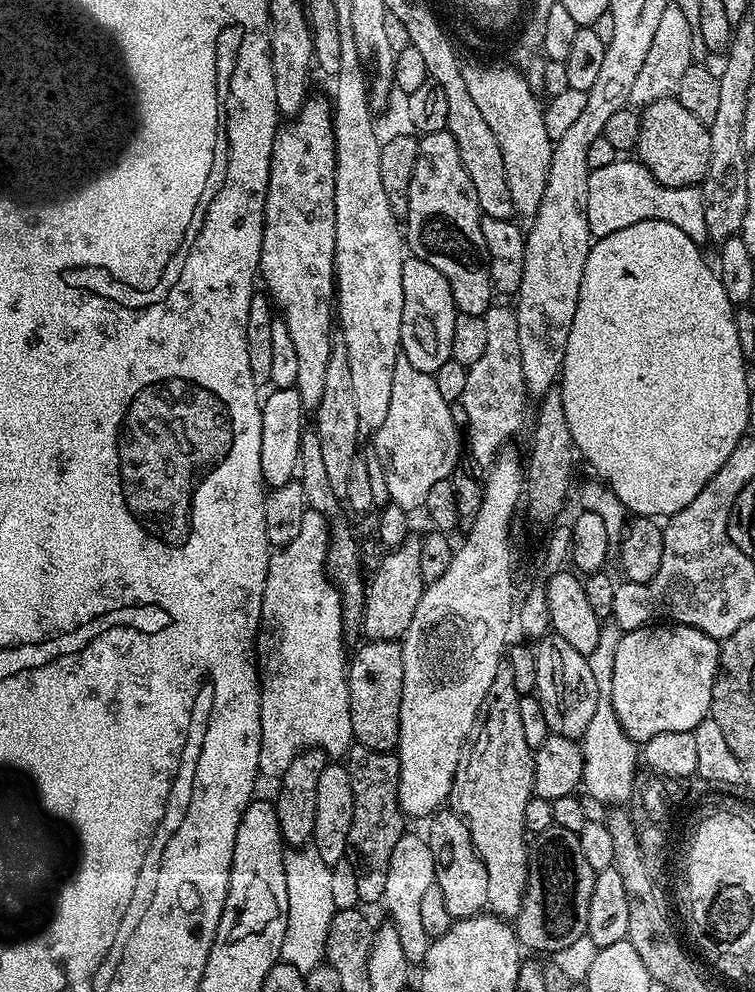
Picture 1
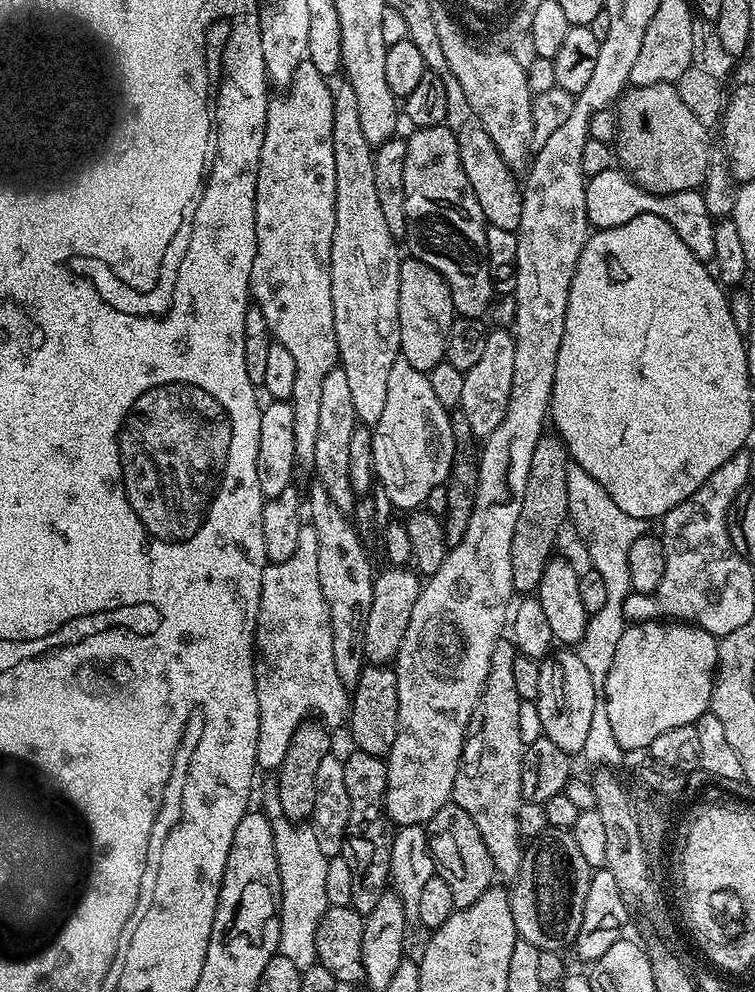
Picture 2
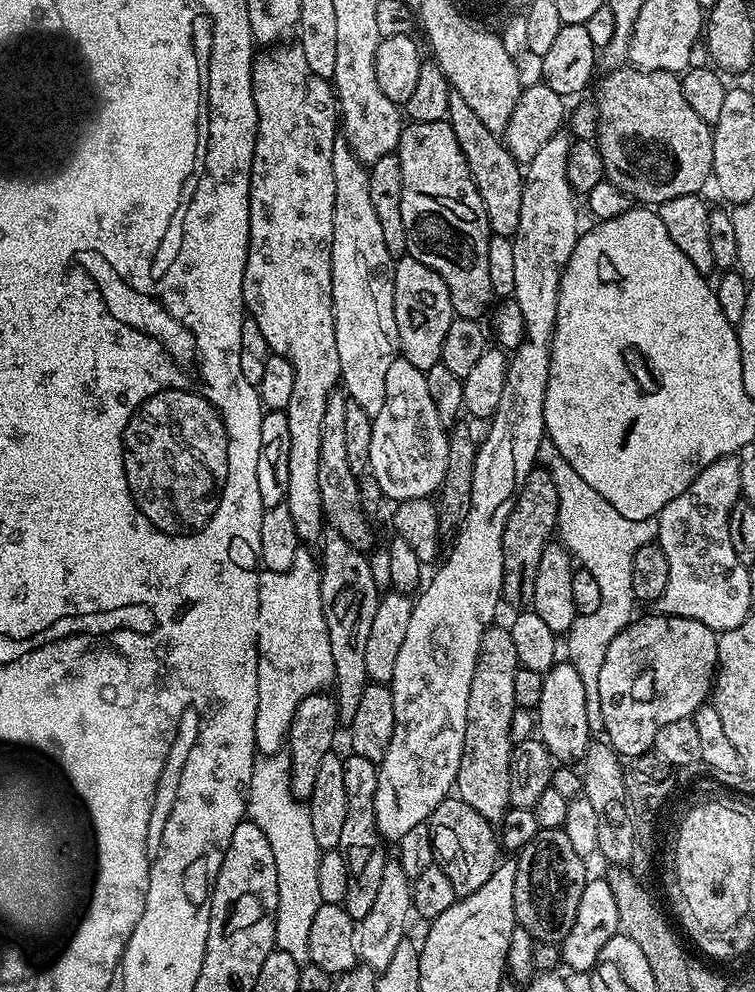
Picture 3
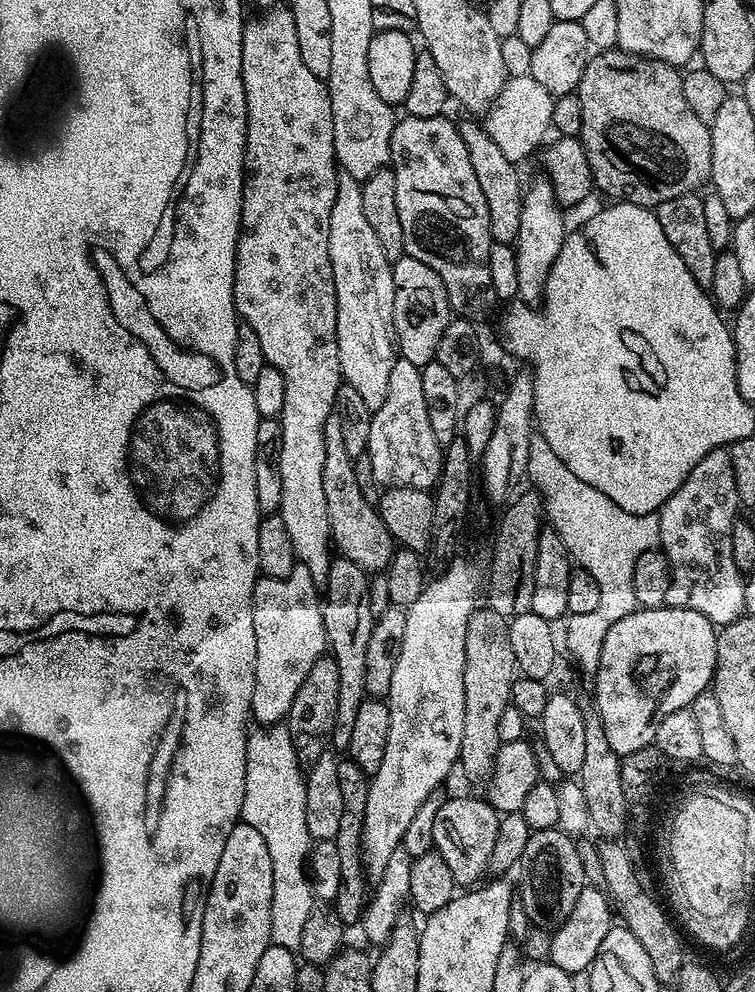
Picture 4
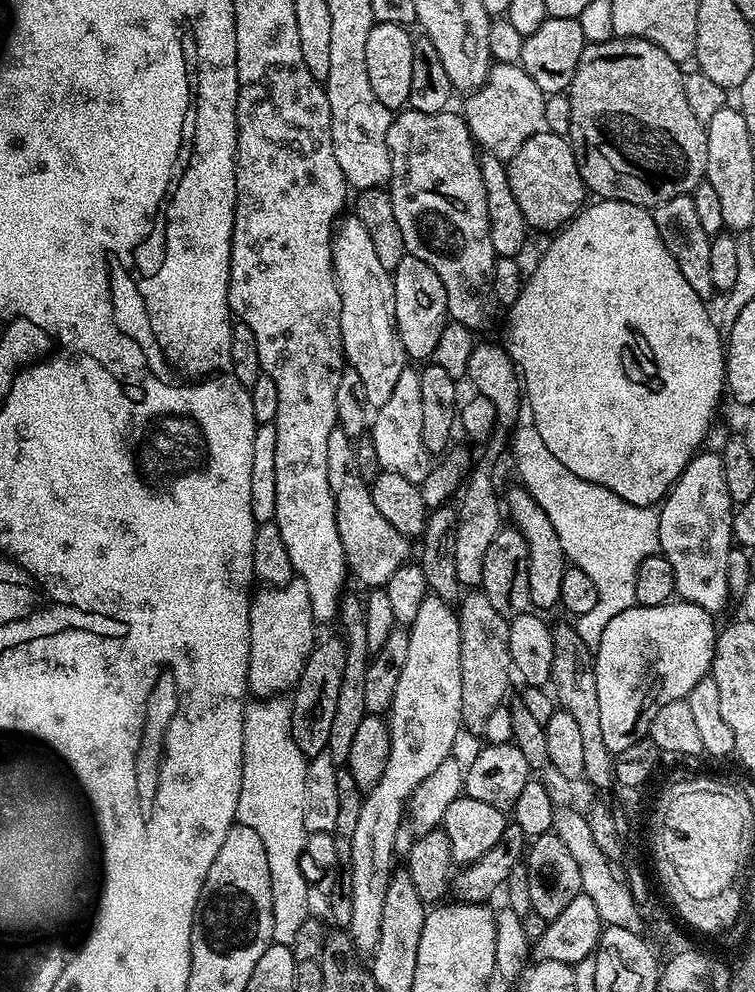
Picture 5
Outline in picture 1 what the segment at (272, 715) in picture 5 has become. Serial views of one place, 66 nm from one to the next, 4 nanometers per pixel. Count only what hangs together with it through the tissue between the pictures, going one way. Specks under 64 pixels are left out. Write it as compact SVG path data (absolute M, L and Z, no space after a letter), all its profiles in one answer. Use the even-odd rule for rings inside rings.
M315 846L289 847L284 854L284 869L286 870L288 921L280 960L294 966L294 970L306 973L314 970L314 966L318 966L324 960L326 934L337 911L330 883L332 870L329 864L322 862L322 857Z

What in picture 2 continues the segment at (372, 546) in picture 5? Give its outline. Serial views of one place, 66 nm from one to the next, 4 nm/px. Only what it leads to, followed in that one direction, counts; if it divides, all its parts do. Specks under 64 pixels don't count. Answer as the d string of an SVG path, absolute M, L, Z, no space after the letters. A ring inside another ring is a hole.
M339 366L332 368L330 374L322 382L320 396L320 412L318 414L318 442L314 446L314 462L311 467L318 475L318 483L326 486L326 494L330 494L334 506L348 514L353 511L357 502L357 495L350 486L350 437L358 427L354 401L350 395L350 385L346 379L346 370Z

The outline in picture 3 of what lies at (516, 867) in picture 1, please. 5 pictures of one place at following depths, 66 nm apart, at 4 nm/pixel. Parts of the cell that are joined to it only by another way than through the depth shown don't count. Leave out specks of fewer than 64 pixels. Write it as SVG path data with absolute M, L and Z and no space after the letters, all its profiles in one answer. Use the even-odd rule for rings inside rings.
M490 626L482 634L478 662L474 666L474 682L470 682L470 702L466 706L466 742L462 762L456 775L455 795L466 806L474 806L482 818L503 821L510 798L510 718L517 708L514 698L514 674L521 667L518 653L507 627Z

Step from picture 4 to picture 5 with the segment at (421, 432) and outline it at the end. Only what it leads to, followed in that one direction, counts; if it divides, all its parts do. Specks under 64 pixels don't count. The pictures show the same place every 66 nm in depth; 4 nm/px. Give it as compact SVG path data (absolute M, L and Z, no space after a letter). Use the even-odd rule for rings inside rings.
M412 366L404 367L402 374L398 374L398 382L395 383L390 398L376 410L376 417L370 429L381 469L386 472L400 474L402 478L406 478L406 482L417 486L427 478L428 472L434 463L433 453L428 452L426 446L422 443L422 397L419 376L420 373L416 368L412 369Z

